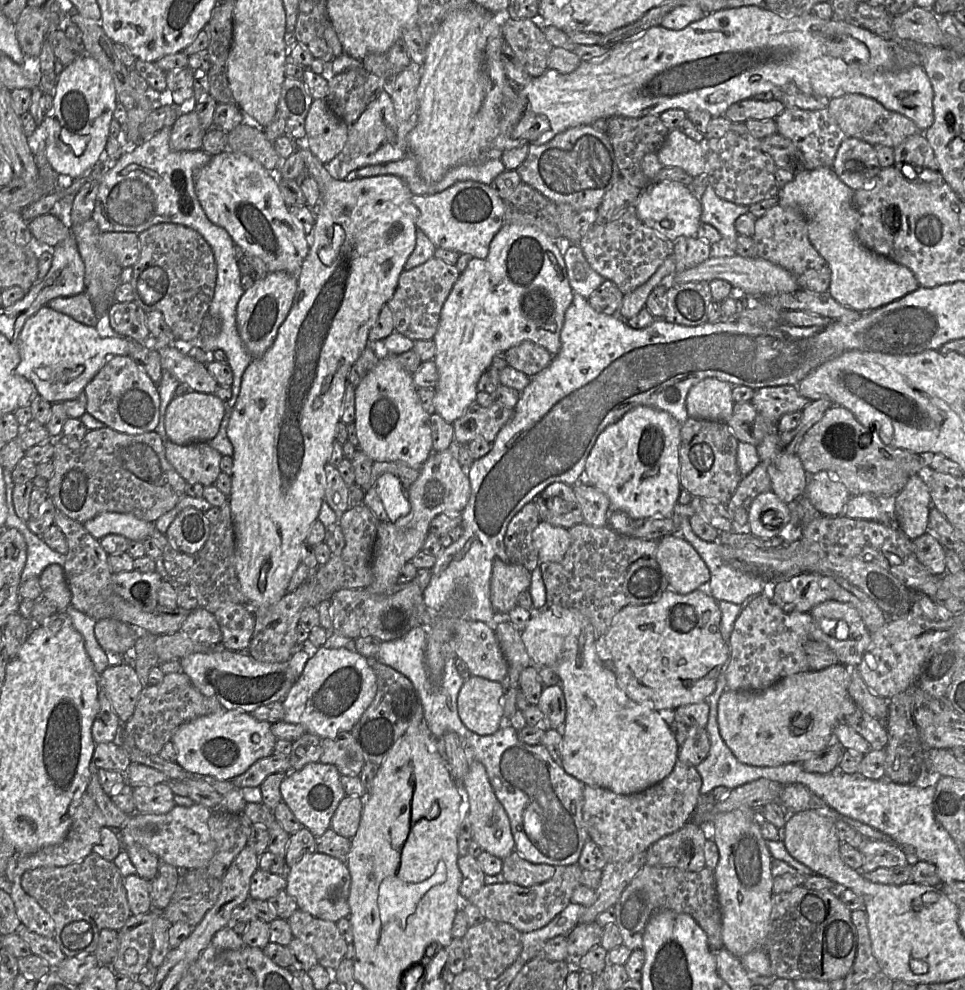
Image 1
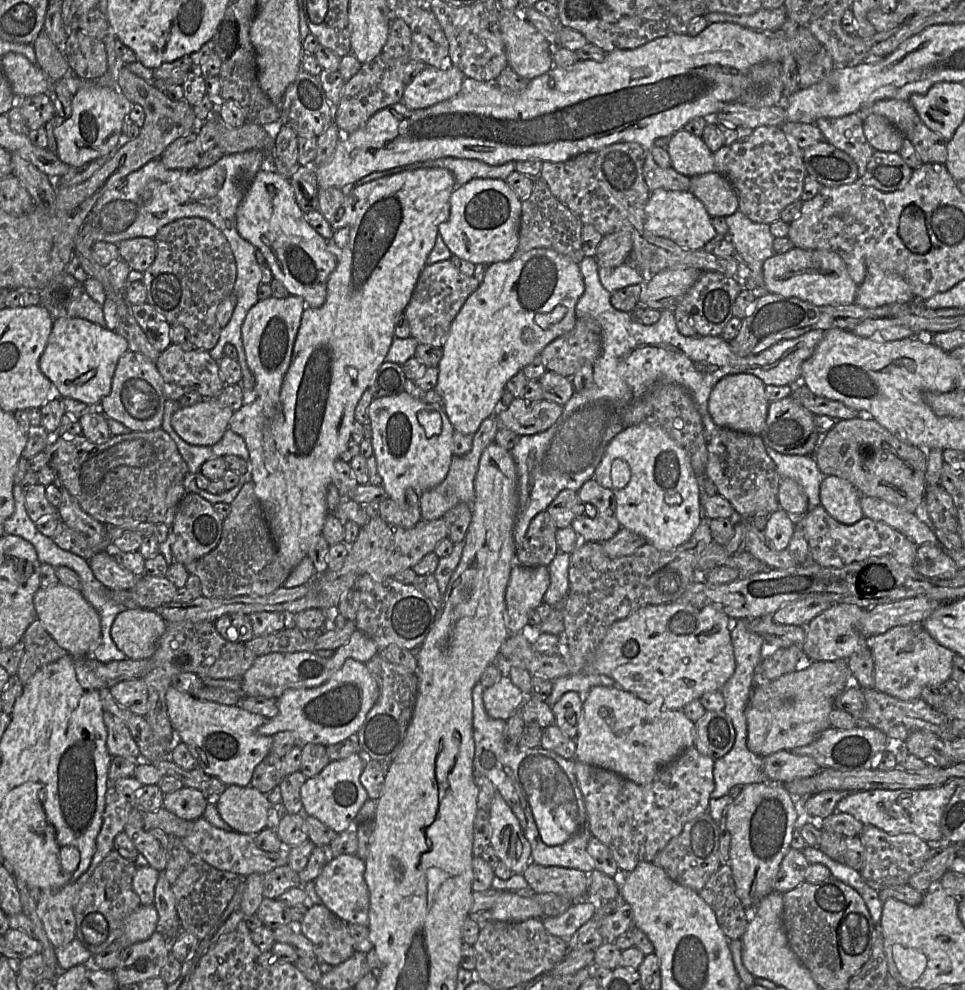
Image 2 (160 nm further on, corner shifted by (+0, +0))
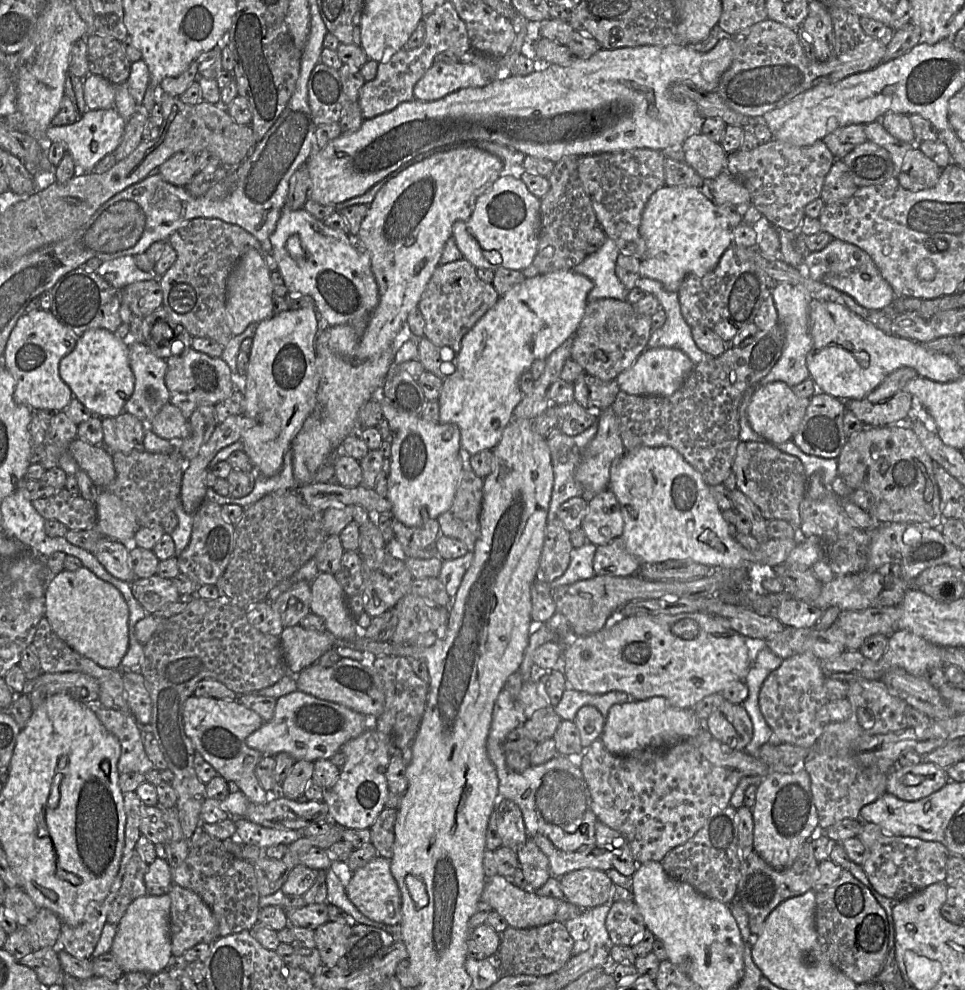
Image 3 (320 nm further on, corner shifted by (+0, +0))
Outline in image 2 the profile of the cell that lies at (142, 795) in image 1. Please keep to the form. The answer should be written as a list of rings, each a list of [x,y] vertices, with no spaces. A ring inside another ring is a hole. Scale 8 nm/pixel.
[[[183,787],[164,795],[162,808],[179,818],[195,821],[201,817],[209,801],[205,794],[194,788]]]

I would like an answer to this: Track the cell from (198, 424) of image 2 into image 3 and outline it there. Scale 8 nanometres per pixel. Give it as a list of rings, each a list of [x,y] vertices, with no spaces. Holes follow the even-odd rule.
[[[169,402],[152,419],[150,430],[162,439],[185,439],[190,435],[191,426],[181,410]]]

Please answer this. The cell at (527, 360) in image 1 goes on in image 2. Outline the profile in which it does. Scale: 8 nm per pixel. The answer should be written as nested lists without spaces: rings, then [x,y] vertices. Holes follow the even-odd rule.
[[[580,318],[569,333],[548,344],[539,359],[548,372],[571,377],[582,367],[592,366],[600,353],[600,325],[592,318]]]

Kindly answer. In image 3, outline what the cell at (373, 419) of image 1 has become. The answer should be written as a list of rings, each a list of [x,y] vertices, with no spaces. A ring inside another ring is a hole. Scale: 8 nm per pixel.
[[[381,403],[381,410],[392,433],[388,491],[388,499],[392,504],[392,515],[409,527],[419,527],[429,518],[437,520],[452,506],[464,471],[459,428],[454,424],[433,423],[422,416],[409,415],[388,403]]]

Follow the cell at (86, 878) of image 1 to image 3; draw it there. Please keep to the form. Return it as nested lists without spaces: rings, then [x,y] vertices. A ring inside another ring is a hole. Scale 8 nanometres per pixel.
[[[138,853],[131,854],[112,884],[110,892],[101,905],[101,913],[107,912],[107,921],[119,924],[128,906],[137,898],[147,895],[144,876],[148,865]]]

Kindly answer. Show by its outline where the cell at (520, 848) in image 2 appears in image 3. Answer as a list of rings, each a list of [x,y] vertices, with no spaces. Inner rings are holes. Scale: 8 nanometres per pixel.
[[[531,838],[516,850],[516,855],[519,868],[532,890],[542,887],[552,876],[546,855]]]

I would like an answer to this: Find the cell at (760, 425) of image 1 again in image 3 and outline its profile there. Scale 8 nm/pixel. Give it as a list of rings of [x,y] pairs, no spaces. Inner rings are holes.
[[[816,392],[791,441],[805,454],[837,459],[848,438],[842,425],[845,411],[845,401]]]

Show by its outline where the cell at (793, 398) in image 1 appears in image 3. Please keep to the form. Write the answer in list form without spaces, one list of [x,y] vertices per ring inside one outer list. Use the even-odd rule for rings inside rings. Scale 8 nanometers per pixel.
[[[900,368],[888,375],[883,382],[861,400],[845,400],[846,410],[852,412],[865,427],[895,425],[899,420],[908,417],[912,407],[912,394],[905,391],[905,384],[918,377],[914,368]]]

